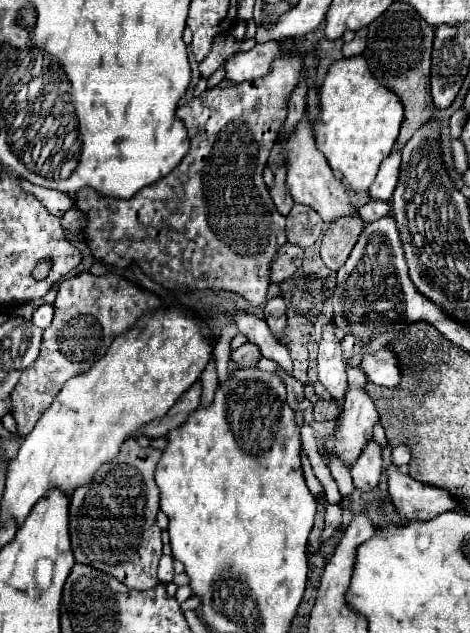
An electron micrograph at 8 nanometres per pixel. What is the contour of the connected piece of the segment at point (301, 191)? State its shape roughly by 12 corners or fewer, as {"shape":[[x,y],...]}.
{"shape":[[307,117],[279,141],[293,201],[323,221],[355,217],[347,187],[315,151]]}

